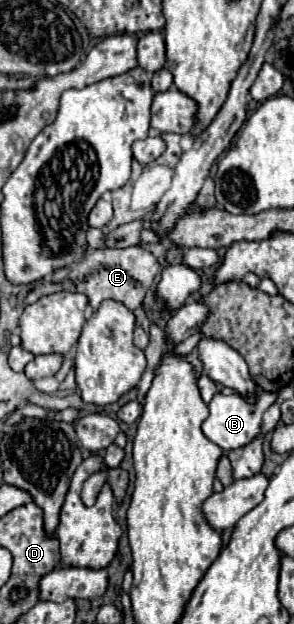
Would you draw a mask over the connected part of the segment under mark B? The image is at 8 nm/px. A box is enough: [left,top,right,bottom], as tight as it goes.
[202,392,276,452]

